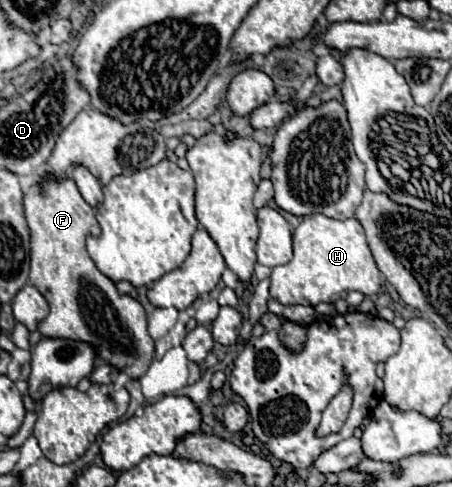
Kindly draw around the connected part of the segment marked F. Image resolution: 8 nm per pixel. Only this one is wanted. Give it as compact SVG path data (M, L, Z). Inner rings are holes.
M40 175L40 179L24 195L24 217L30 227L30 283L46 297L50 313L38 323L38 331L44 337L64 337L90 341L98 349L102 361L112 363L122 373L140 379L154 359L154 339L146 331L144 307L132 297L120 297L116 285L98 271L86 251L86 235L98 235L98 221L94 207L90 207L80 195L72 177Z

